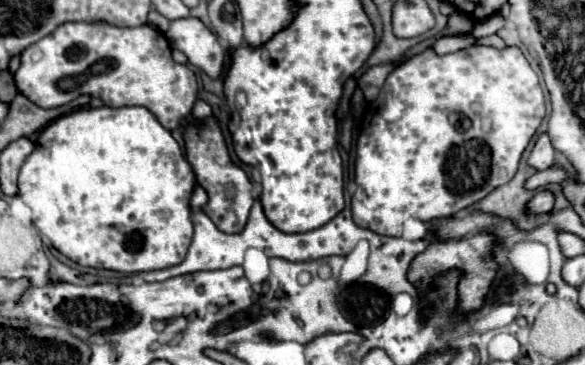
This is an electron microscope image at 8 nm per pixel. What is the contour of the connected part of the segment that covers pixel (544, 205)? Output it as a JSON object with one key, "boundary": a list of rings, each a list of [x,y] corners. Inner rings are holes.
{"boundary":[[[540,190],[526,204],[526,214],[536,214],[536,216],[546,214],[546,212],[552,212],[552,206],[554,206],[554,194],[550,190]]]}

